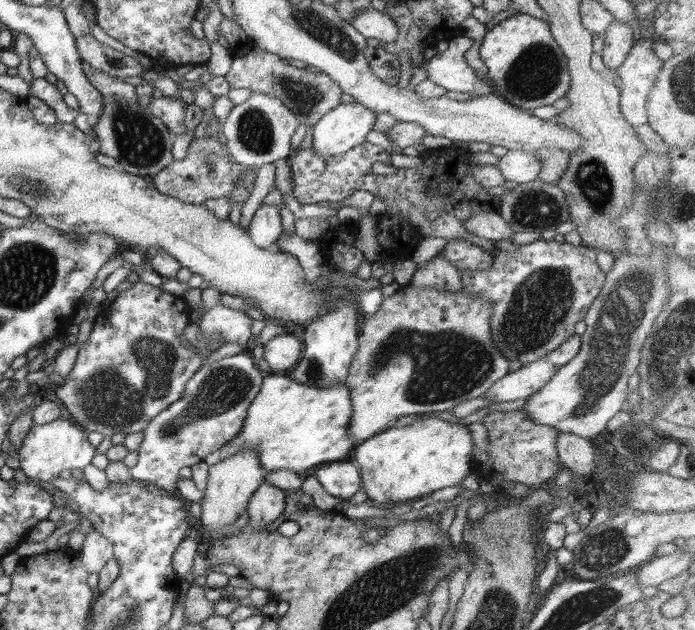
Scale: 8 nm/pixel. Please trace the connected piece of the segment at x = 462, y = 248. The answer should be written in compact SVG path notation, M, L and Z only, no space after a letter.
M464 238L450 242L436 256L444 257L460 272L488 269L494 261L492 254L484 251L480 246L474 246Z

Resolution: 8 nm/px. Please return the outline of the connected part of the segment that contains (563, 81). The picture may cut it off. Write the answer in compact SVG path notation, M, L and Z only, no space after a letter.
M517 13L498 22L484 36L480 56L488 67L487 79L495 93L515 108L531 111L541 106L554 105L570 89L570 70L564 52L552 37L544 19Z

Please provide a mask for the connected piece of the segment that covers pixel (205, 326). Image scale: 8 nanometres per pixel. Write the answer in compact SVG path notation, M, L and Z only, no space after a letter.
M218 303L201 316L199 327L206 340L217 331L220 334L219 344L235 342L244 347L252 338L252 320L244 310L234 310Z

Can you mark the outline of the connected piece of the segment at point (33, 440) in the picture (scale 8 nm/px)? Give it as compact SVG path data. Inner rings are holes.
M63 417L44 424L34 423L28 434L24 435L20 449L17 450L16 465L24 471L28 480L48 483L58 478L64 470L83 470L92 463L97 454L97 449L88 442L87 433L80 425Z

